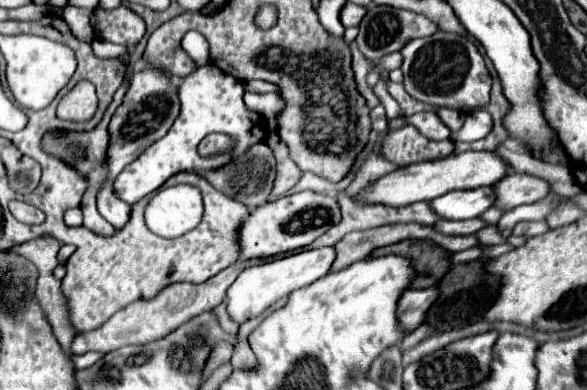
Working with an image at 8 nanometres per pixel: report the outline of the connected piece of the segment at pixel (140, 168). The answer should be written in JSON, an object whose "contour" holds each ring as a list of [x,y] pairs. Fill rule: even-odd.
{"contour":[[[206,64],[200,66],[194,74],[186,76],[182,86],[178,88],[180,98],[180,114],[174,120],[172,128],[164,138],[154,142],[148,150],[144,150],[132,164],[128,164],[114,182],[114,194],[132,204],[144,198],[146,194],[158,190],[172,174],[182,170],[218,170],[226,166],[234,154],[244,154],[254,144],[260,144],[266,140],[266,120],[264,116],[252,112],[244,106],[244,86],[236,78],[224,74],[220,68]],[[210,132],[224,132],[236,138],[236,152],[234,154],[222,154],[214,158],[200,158],[196,152],[198,142],[210,134]]]}

